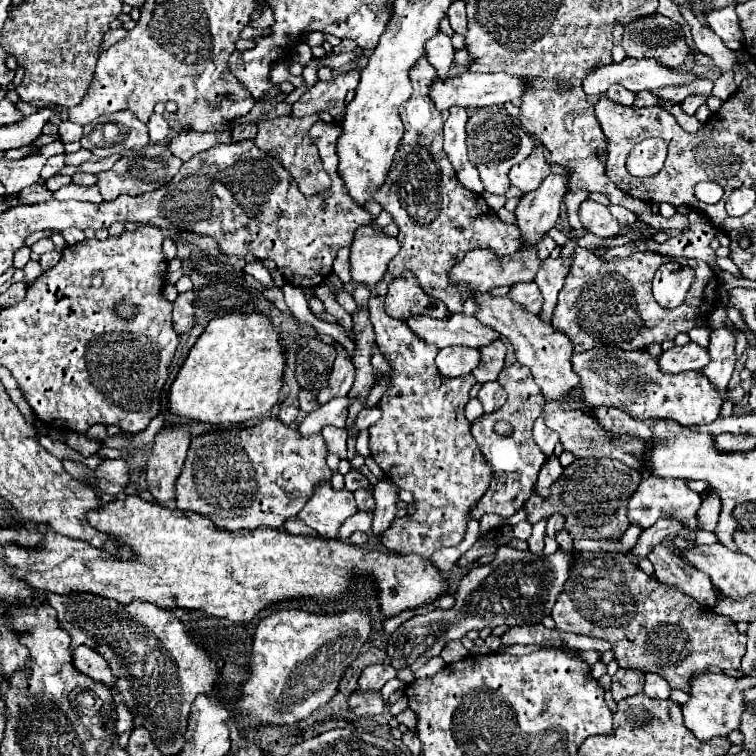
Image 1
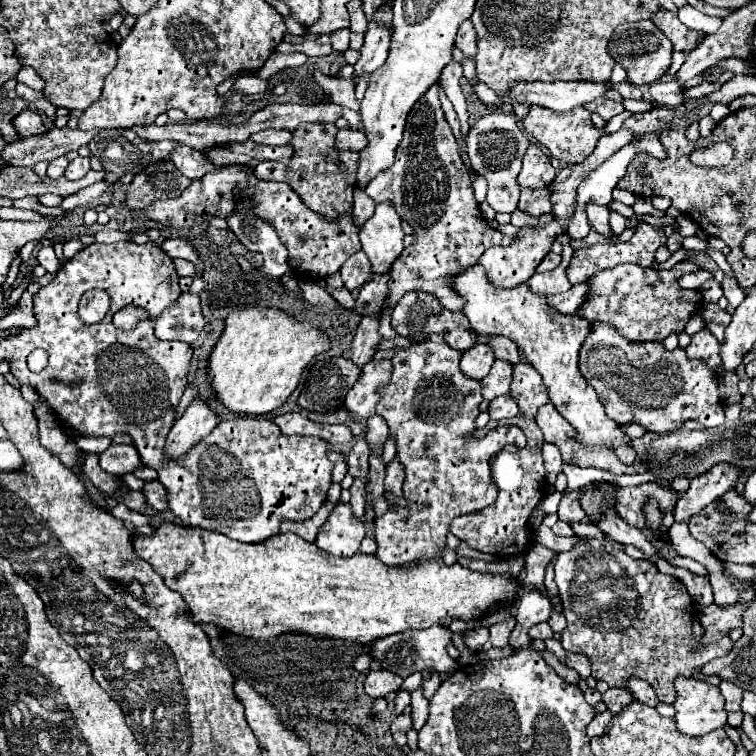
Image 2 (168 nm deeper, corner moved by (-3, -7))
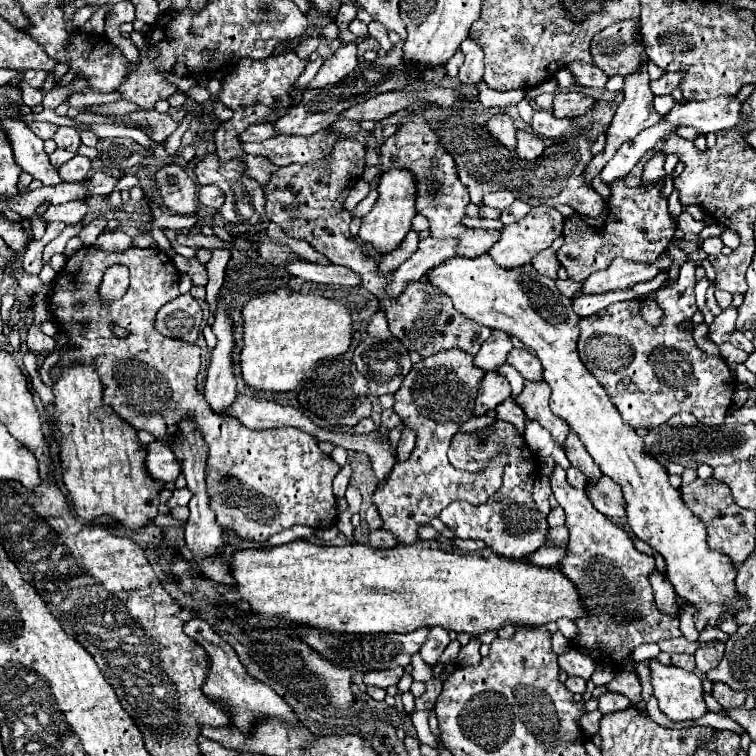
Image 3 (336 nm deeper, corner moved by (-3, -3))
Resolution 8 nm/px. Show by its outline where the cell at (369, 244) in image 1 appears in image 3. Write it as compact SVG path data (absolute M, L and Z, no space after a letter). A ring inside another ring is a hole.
M389 168L379 178L379 196L373 204L371 212L361 220L359 238L363 242L371 242L373 248L377 248L381 254L391 252L397 248L397 244L405 238L405 234L411 230L411 220L417 214L415 212L415 176L411 172L405 172L405 168Z

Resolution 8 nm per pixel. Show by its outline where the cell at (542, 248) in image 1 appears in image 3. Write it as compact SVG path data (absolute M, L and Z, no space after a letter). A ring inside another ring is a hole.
M547 248L547 250L539 252L539 254L531 260L531 264L535 266L535 270L537 270L539 274L549 276L551 280L557 280L557 278L559 278L559 276L557 276L559 260L557 260L557 254L555 254L553 248Z

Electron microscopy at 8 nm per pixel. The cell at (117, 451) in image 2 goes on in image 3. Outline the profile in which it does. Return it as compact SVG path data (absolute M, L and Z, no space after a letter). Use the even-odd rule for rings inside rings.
M153 442L147 446L147 470L153 478L161 482L175 482L181 474L181 462L163 442Z

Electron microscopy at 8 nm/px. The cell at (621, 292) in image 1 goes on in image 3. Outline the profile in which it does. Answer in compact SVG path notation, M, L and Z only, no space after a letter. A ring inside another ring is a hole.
M647 298L645 304L643 304L643 308L641 308L641 314L643 314L643 318L645 318L649 324L655 324L655 326L657 326L657 324L661 322L663 310L655 304L653 298Z

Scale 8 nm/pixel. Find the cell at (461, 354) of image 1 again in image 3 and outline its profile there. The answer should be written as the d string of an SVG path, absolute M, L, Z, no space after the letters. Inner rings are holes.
M493 330L493 334L489 336L489 340L485 340L481 344L479 354L473 358L473 362L485 370L491 372L495 368L499 368L501 364L505 364L507 354L511 352L513 344L511 344L511 336L503 330Z

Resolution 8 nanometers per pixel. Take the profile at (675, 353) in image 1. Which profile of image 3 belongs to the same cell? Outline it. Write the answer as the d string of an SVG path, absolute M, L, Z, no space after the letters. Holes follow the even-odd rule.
M729 306L725 310L721 310L719 316L715 316L713 324L709 326L709 338L715 344L723 344L729 340L731 332L735 330L735 320L737 320L737 308Z

